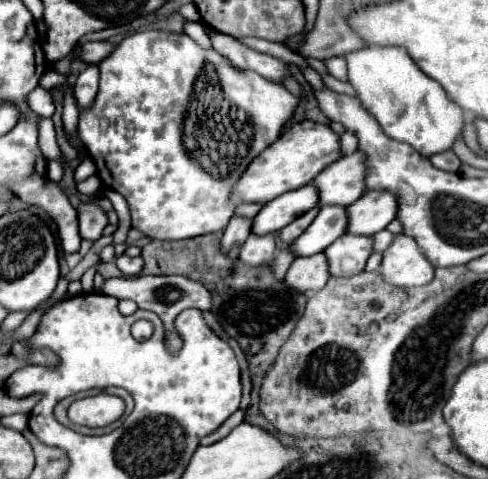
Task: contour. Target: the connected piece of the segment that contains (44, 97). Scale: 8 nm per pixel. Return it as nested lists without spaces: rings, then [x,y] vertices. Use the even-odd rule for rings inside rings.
[[[36,87],[28,95],[28,103],[30,103],[30,109],[34,109],[40,117],[52,117],[54,115],[54,99],[52,99],[50,89]]]

